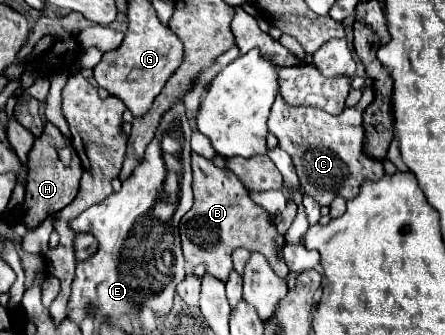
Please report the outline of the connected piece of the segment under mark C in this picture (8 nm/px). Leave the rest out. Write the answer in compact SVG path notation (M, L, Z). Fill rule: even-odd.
M373 87L363 89L363 97L355 107L347 107L341 115L331 115L313 107L291 107L281 97L275 99L269 115L269 131L279 139L279 147L289 153L295 173L301 179L301 191L313 195L319 205L331 205L335 197L353 199L365 179L381 179L383 163L373 161L363 151L363 111L373 101Z

